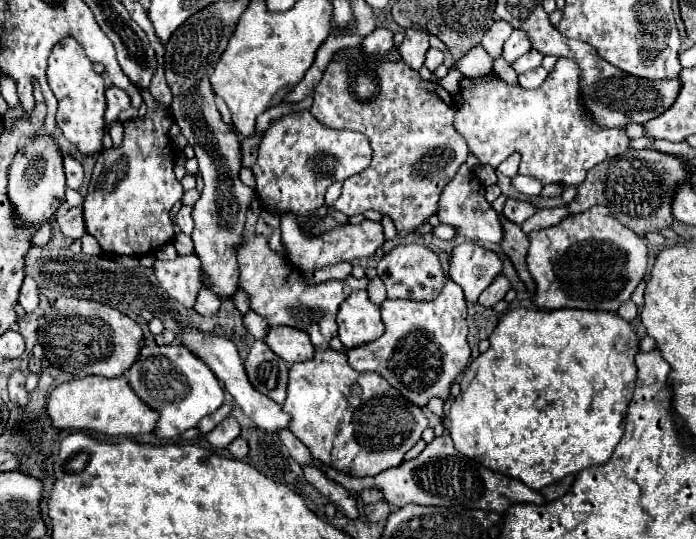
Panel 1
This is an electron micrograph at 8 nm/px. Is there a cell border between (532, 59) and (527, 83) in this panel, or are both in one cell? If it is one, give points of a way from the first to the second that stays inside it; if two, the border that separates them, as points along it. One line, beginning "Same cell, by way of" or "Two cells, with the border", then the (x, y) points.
Two cells, with the border (519, 76), (526, 73), (526, 71), (531, 71), (536, 67), (542, 66)

